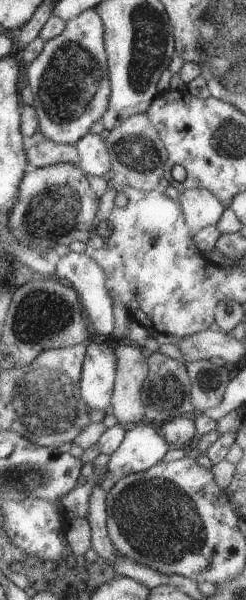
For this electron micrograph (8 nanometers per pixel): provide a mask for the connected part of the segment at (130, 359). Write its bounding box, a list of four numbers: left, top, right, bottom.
[109,340,147,425]

